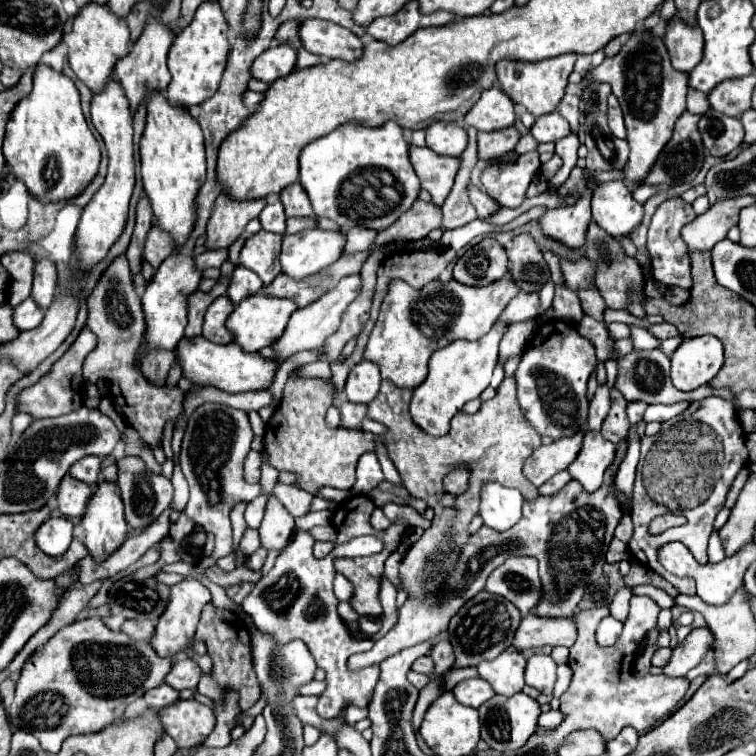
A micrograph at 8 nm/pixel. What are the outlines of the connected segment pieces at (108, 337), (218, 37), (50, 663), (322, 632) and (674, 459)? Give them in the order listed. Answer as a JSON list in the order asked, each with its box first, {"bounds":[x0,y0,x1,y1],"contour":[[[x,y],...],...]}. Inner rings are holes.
[{"bounds":[82,257,184,449],"contour":[[[118,257],[102,275],[100,283],[96,285],[94,293],[88,297],[88,323],[86,327],[98,337],[98,343],[92,353],[88,353],[82,375],[84,381],[94,383],[94,381],[108,381],[110,389],[110,399],[120,405],[122,415],[126,417],[128,425],[138,431],[138,435],[154,449],[162,447],[162,437],[164,437],[164,427],[166,423],[172,423],[176,427],[176,421],[184,413],[184,391],[166,385],[152,385],[142,373],[140,365],[136,361],[142,335],[144,335],[144,313],[142,313],[142,303],[136,297],[136,291],[132,287],[132,273],[128,267],[126,257]]]},{"bounds":[166,1,230,109],"contour":[[[206,1],[198,7],[192,23],[186,25],[176,35],[176,39],[170,47],[168,71],[172,75],[172,81],[166,89],[170,103],[174,107],[190,109],[190,107],[202,105],[206,99],[210,99],[220,85],[220,77],[226,69],[228,51],[230,51],[230,45],[228,45],[226,17],[216,1]]]},{"bounds":[10,617,174,753],"contour":[[[100,617],[76,621],[60,629],[40,651],[26,661],[16,683],[16,695],[10,705],[10,723],[16,729],[34,733],[48,753],[58,753],[64,739],[78,733],[96,733],[124,715],[124,709],[148,689],[162,685],[174,665],[174,657],[160,657],[150,643],[134,641],[126,633],[110,631]]]},{"bounds":[244,531,380,719],"contour":[[[296,531],[292,541],[282,549],[280,557],[276,559],[276,565],[272,571],[262,577],[252,593],[244,599],[244,613],[252,617],[252,623],[262,633],[272,635],[280,645],[286,645],[288,641],[300,639],[310,649],[316,665],[326,671],[326,689],[320,693],[316,711],[320,717],[334,719],[344,703],[352,703],[356,707],[366,707],[372,699],[374,687],[378,683],[380,667],[370,665],[368,669],[348,669],[348,657],[354,653],[362,653],[372,649],[374,641],[358,641],[352,637],[350,629],[338,615],[338,599],[332,589],[332,581],[336,575],[336,569],[332,565],[332,559],[316,559],[312,555],[314,539],[310,533]]]},{"bounds":[628,397,748,595],"contour":[[[718,397],[694,401],[682,415],[662,423],[660,433],[640,439],[640,461],[636,467],[636,481],[630,505],[634,535],[628,547],[636,561],[660,573],[666,581],[678,587],[680,593],[694,595],[696,583],[692,581],[692,577],[676,577],[674,573],[666,571],[658,561],[658,549],[660,545],[680,541],[688,547],[688,551],[700,565],[708,563],[706,547],[712,533],[714,517],[724,507],[726,493],[730,491],[734,477],[742,467],[748,465],[748,449],[744,441],[746,433],[738,423],[736,407],[730,401]],[[664,513],[684,515],[688,523],[676,529],[668,529],[666,533],[656,537],[648,535],[650,521]]]}]

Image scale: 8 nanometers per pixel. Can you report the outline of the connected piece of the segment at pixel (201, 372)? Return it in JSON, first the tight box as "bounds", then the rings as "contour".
{"bounds":[176,337,276,393],"contour":[[[196,337],[196,339],[182,339],[176,349],[180,353],[182,373],[184,377],[192,379],[194,385],[212,385],[228,393],[246,393],[270,389],[274,381],[276,361],[264,359],[260,353],[248,353],[234,343],[218,345],[204,337]]]}

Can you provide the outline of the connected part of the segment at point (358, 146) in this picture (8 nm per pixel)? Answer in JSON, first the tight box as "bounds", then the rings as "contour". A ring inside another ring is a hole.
{"bounds":[300,121,420,231],"contour":[[[388,121],[382,127],[374,129],[346,123],[334,133],[306,145],[300,153],[300,183],[312,201],[316,217],[328,217],[336,221],[342,231],[348,231],[352,227],[382,231],[390,227],[404,211],[408,211],[420,193],[420,181],[408,159],[408,143],[402,137],[402,127],[394,121]]]}

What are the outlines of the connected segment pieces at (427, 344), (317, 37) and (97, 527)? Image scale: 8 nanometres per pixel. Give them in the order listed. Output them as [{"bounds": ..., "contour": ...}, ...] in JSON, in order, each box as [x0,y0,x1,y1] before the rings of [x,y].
[{"bounds":[364,273,520,389],"contour":[[[510,273],[486,287],[466,287],[454,279],[448,283],[432,281],[424,289],[412,289],[404,281],[392,281],[382,309],[368,339],[364,359],[380,367],[382,379],[390,379],[400,389],[416,389],[428,373],[428,359],[434,351],[456,339],[480,339],[486,335],[504,307],[520,289]]]},{"bounds":[300,19,364,63],"contour":[[[306,19],[300,25],[300,39],[306,51],[326,59],[344,59],[350,63],[360,59],[364,51],[362,41],[352,31],[324,19]]]},{"bounds":[82,481,128,563],"contour":[[[108,481],[98,483],[98,491],[82,517],[82,525],[86,529],[84,545],[96,563],[106,561],[124,545],[128,525],[124,521],[124,505],[116,485]]]}]

